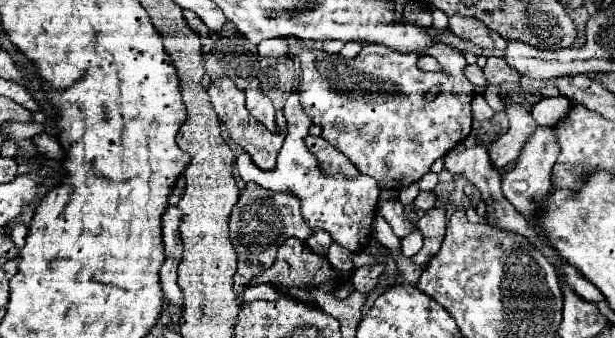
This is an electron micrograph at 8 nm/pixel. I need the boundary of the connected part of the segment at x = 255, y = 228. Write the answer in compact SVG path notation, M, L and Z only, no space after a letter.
M246 183L246 189L240 193L238 203L234 205L234 211L230 213L230 237L236 247L238 255L238 271L234 277L234 293L242 291L250 285L250 281L264 269L268 269L274 263L276 249L282 245L282 241L296 237L300 241L306 241L310 237L312 229L302 223L300 217L300 201L296 201L294 195L282 195L262 189L260 185Z

